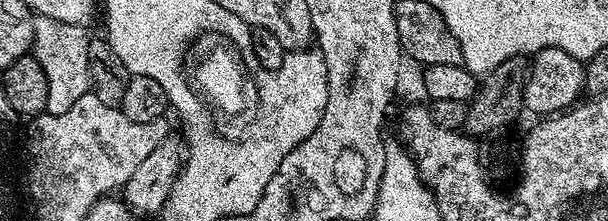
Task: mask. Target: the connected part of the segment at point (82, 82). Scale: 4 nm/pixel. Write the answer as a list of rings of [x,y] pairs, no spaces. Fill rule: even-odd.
[[[37,17],[33,22],[33,47],[31,55],[47,75],[46,113],[62,113],[78,99],[90,92],[88,49],[90,34],[84,25],[63,23],[59,19]]]

